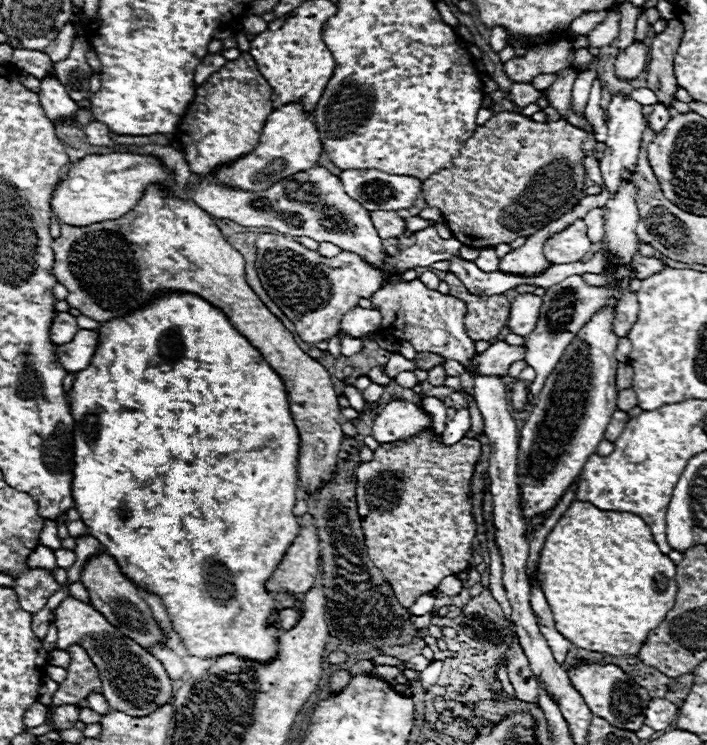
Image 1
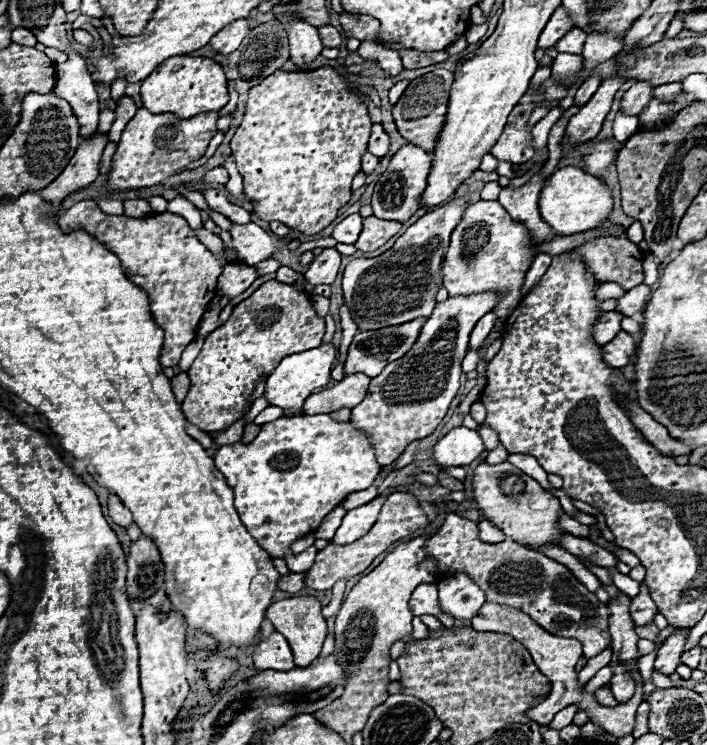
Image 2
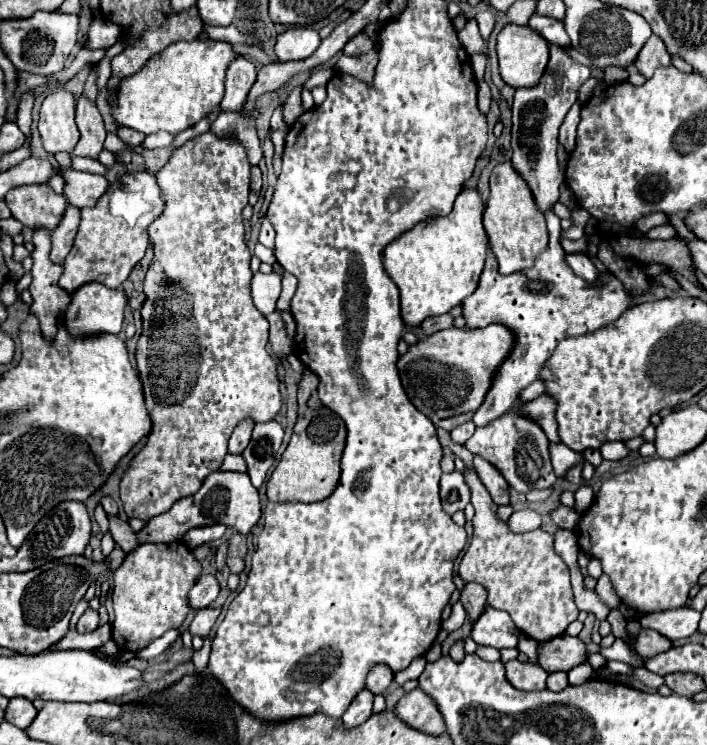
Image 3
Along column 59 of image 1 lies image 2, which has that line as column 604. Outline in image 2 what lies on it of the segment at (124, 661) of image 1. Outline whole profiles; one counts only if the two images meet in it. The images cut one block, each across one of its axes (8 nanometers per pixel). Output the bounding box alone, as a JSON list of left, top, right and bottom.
[424,514,608,660]

